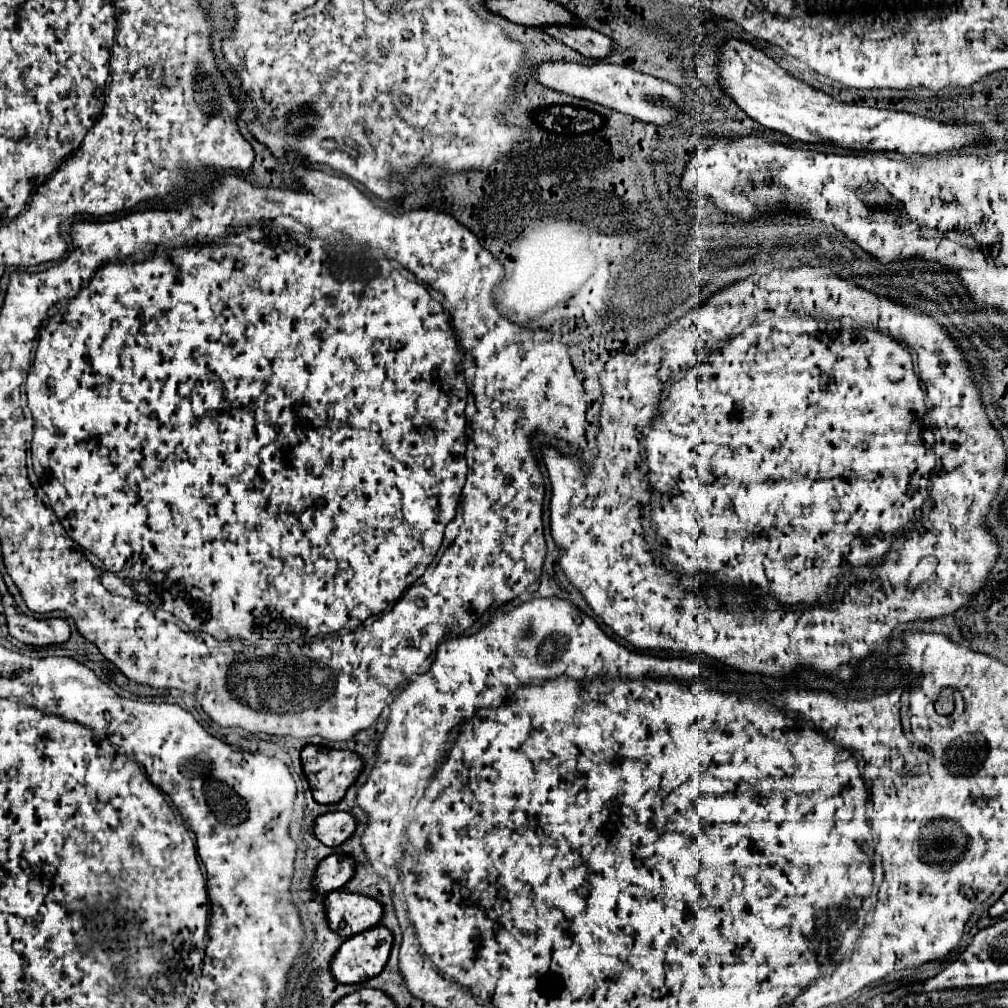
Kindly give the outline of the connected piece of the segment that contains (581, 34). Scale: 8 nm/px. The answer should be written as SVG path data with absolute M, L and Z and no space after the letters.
M545 25L543 31L591 59L607 57L613 51L613 41L607 35L583 25Z

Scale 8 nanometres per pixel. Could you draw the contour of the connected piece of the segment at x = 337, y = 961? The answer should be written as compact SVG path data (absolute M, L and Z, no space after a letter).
M375 925L343 941L331 959L331 973L339 983L363 983L379 975L389 959L393 935L383 925Z

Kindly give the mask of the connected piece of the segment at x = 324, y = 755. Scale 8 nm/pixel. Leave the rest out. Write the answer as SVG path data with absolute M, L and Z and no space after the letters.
M305 745L301 763L313 799L323 805L339 803L363 769L363 759L359 755L321 745Z

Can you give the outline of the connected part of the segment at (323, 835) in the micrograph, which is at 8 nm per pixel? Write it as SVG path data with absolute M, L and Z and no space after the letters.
M325 813L313 823L313 833L327 847L339 847L355 831L355 819L351 813Z

